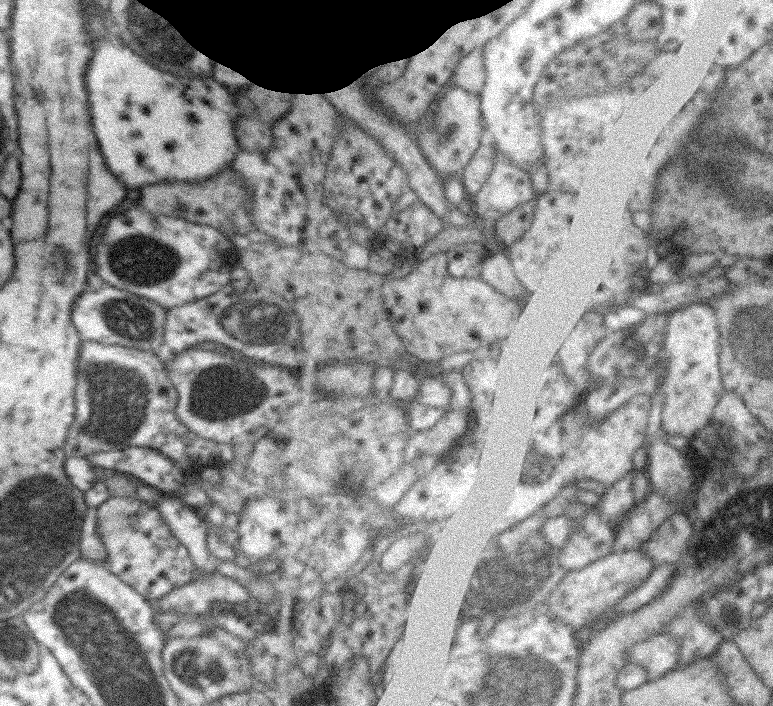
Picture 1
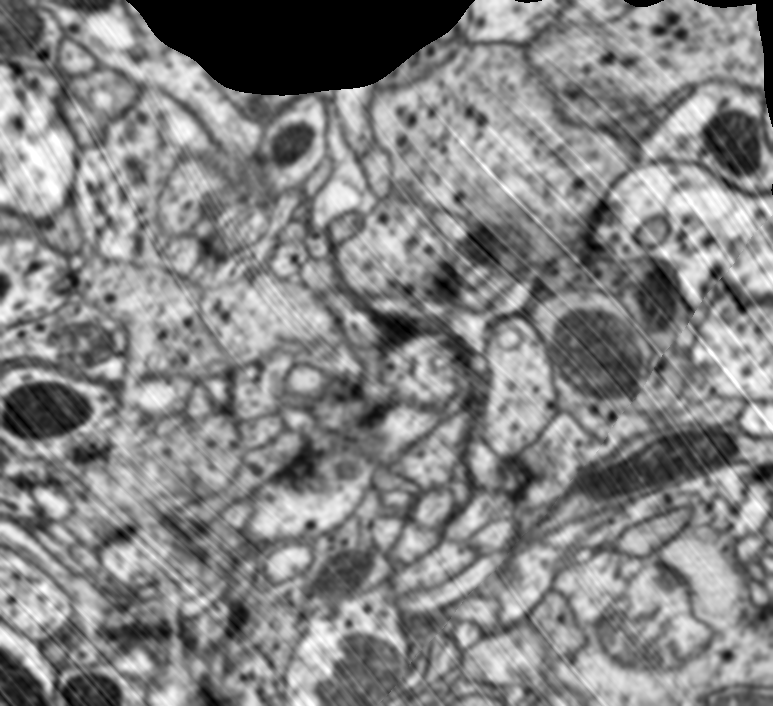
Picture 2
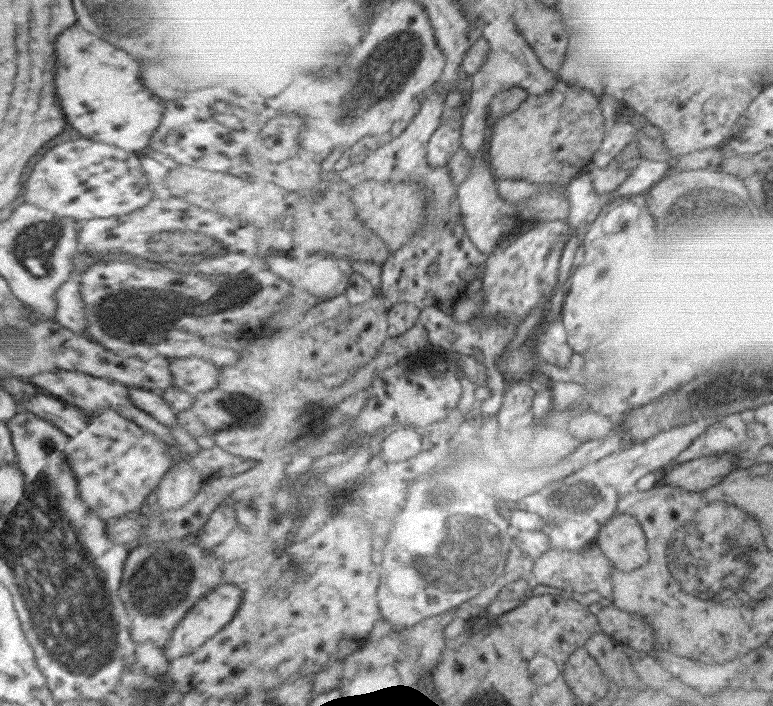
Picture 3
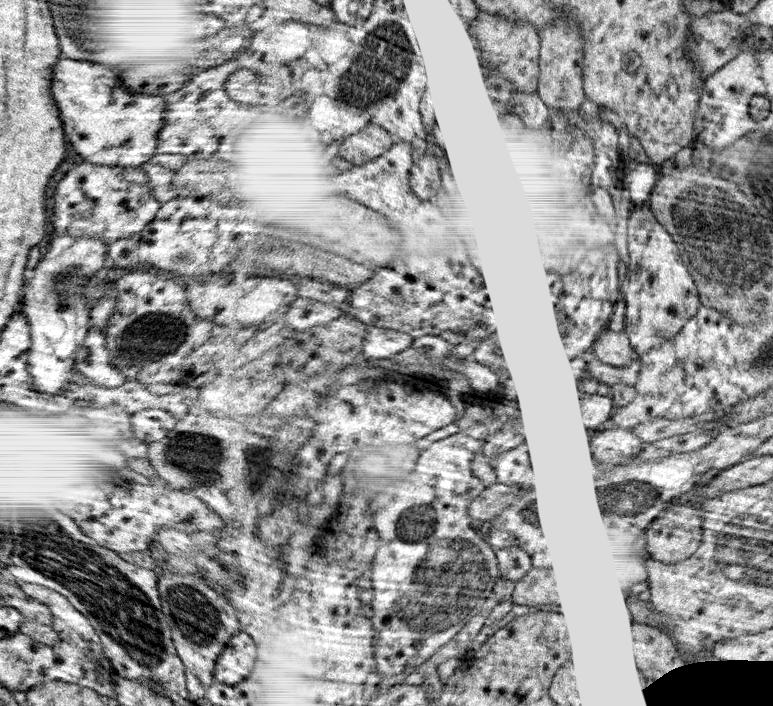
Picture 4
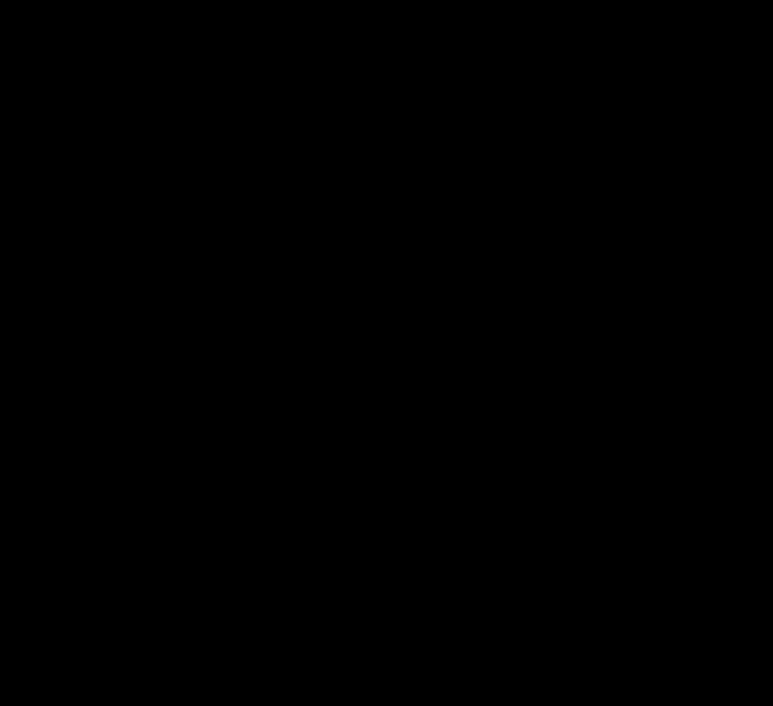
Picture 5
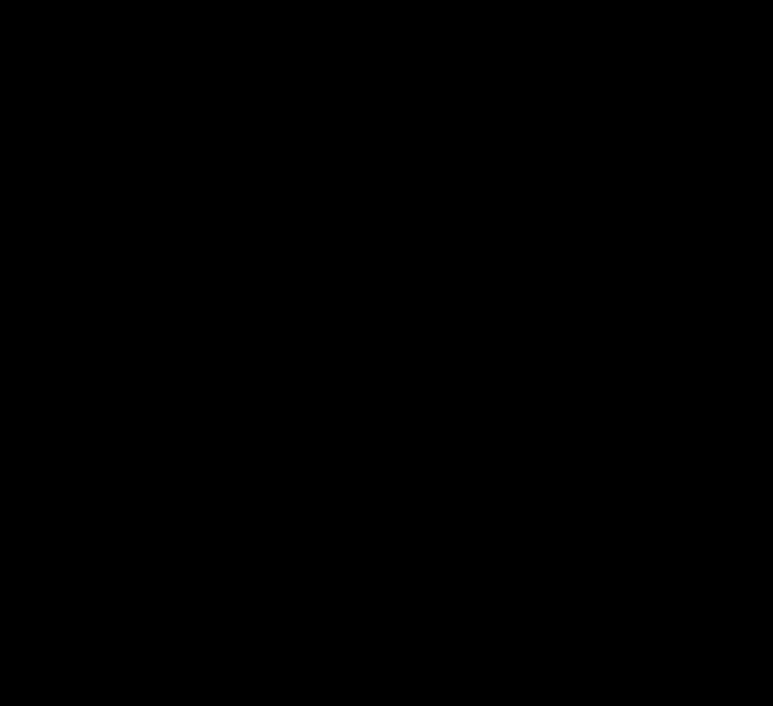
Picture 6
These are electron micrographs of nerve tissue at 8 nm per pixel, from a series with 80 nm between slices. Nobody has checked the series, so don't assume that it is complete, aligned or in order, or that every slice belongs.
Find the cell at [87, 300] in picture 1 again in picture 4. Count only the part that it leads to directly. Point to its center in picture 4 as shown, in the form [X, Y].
[51, 299]

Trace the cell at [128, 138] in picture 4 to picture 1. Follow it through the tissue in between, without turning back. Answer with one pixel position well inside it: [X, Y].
[145, 123]

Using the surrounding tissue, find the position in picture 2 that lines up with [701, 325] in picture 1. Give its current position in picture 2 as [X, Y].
[530, 339]

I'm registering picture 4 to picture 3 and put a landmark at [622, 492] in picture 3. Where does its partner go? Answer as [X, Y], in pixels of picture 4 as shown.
[683, 490]

